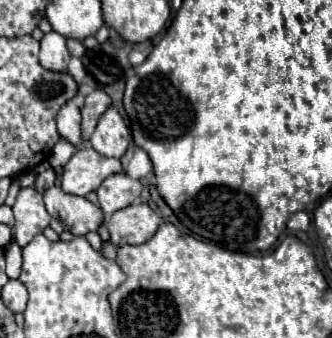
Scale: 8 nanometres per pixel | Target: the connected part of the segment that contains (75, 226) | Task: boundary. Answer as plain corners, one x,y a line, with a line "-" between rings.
55,184
44,191
44,203
46,211
56,217
64,225
64,229
70,231
74,237
98,231
104,219
100,207
96,207
84,197
64,193
60,186

